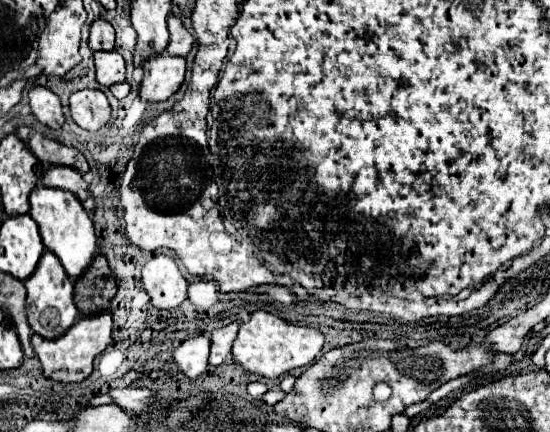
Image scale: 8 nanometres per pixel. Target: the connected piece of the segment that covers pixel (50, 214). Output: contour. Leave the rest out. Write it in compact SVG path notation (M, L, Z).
M35 186L29 194L29 202L31 202L29 214L39 226L39 234L43 238L45 248L51 250L61 260L69 278L81 276L81 272L91 264L91 260L95 256L97 238L95 238L93 222L91 222L89 214L85 212L85 208L81 206L81 202L77 200L77 196L73 196L71 192L65 192L65 190L57 190L57 188Z

